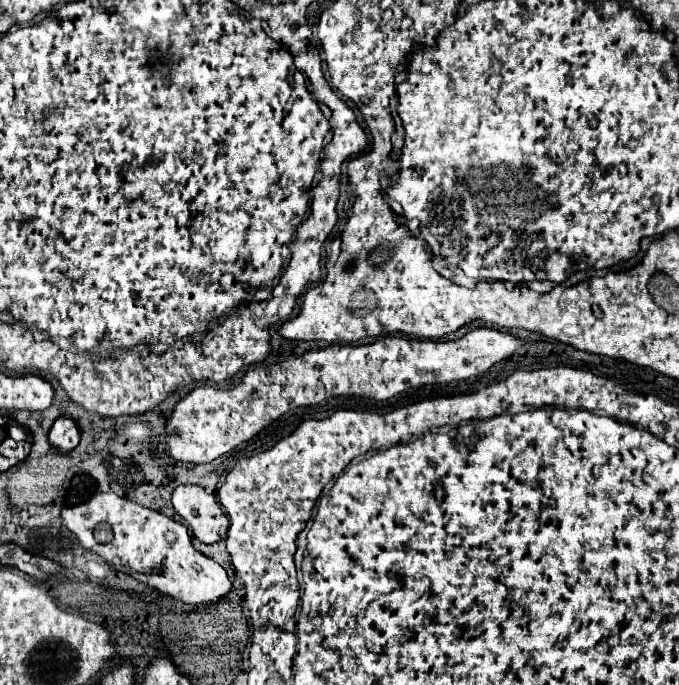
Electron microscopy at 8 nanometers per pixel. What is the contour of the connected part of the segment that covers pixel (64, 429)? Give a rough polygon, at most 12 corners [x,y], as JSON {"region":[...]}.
{"region":[[63,415],[49,431],[51,445],[65,451],[77,447],[77,421]]}

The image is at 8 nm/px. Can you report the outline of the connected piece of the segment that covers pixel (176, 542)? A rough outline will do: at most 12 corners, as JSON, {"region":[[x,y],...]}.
{"region":[[115,493],[63,509],[85,549],[173,599],[213,603],[225,569],[185,525]]}

